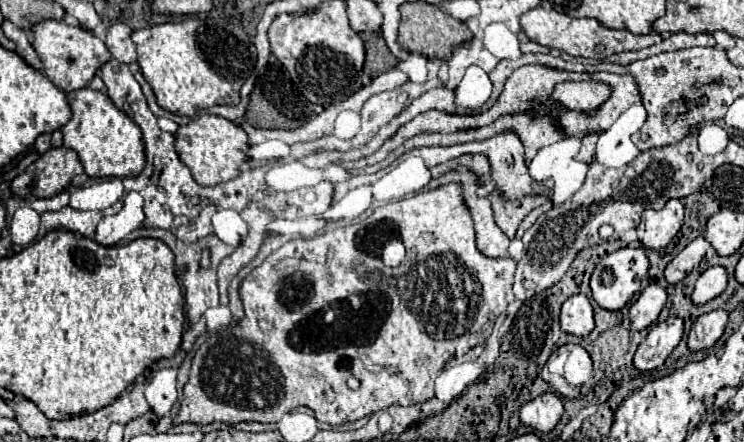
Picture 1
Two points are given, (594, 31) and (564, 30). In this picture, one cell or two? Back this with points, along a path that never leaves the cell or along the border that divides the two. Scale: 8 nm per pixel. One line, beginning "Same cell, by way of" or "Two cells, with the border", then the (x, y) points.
Same cell, by way of (579, 29)

